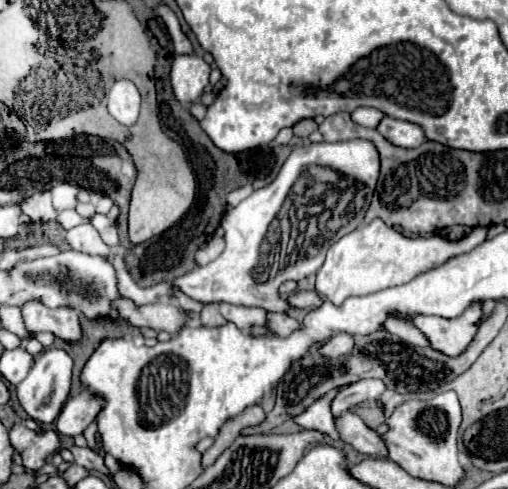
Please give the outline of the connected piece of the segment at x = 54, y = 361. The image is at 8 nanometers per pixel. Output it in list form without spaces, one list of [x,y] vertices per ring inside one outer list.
[[[45,349],[33,361],[29,375],[17,385],[17,399],[23,411],[37,423],[53,423],[69,395],[71,389],[71,369],[73,359],[65,349]]]

